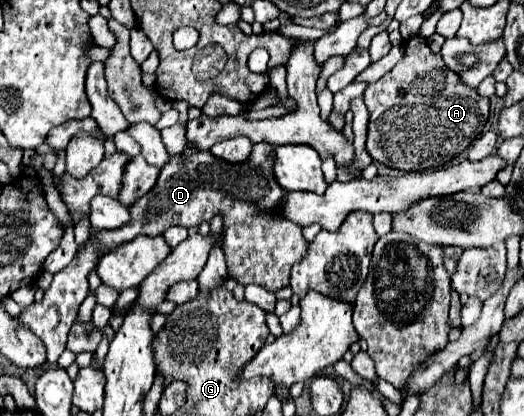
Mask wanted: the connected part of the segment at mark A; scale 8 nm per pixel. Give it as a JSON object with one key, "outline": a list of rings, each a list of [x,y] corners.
{"outline":[[[413,36],[403,44],[403,58],[381,80],[367,86],[363,100],[369,110],[369,156],[375,162],[403,172],[433,170],[449,164],[481,136],[483,126],[489,118],[489,98],[483,98],[475,88],[461,82],[461,78],[445,66],[441,54],[433,54],[425,38],[421,36]]]}

